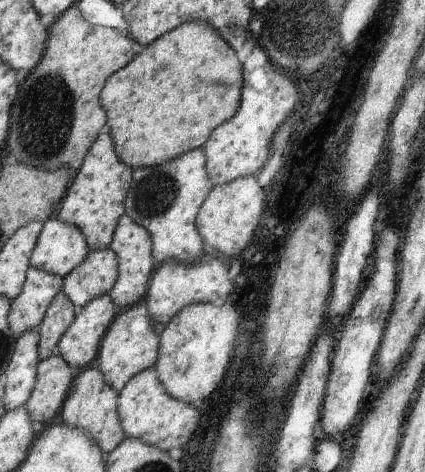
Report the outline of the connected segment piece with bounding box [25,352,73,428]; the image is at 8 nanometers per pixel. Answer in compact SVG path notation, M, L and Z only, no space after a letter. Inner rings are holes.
M55 353L38 364L37 386L26 404L27 412L37 427L47 427L62 410L63 402L73 384L71 365Z

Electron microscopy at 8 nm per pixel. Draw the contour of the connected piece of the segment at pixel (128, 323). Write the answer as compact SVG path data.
M145 301L119 315L102 340L98 356L98 368L103 373L106 382L119 394L131 379L147 369L155 368L159 360L161 335L155 330L154 322Z

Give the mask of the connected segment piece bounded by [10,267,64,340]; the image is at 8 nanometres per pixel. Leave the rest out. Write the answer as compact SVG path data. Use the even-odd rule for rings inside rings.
M30 267L23 292L11 305L10 327L17 340L41 326L51 303L63 290L63 277Z

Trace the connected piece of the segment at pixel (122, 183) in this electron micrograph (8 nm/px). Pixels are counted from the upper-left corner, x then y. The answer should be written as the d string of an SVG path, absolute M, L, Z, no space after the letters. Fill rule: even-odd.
M109 130L101 131L98 139L91 147L76 179L68 188L63 208L57 218L64 223L75 225L83 231L91 251L104 251L114 242L114 234L118 222L126 214L126 200L133 186L134 170L125 164L116 152L114 137Z

